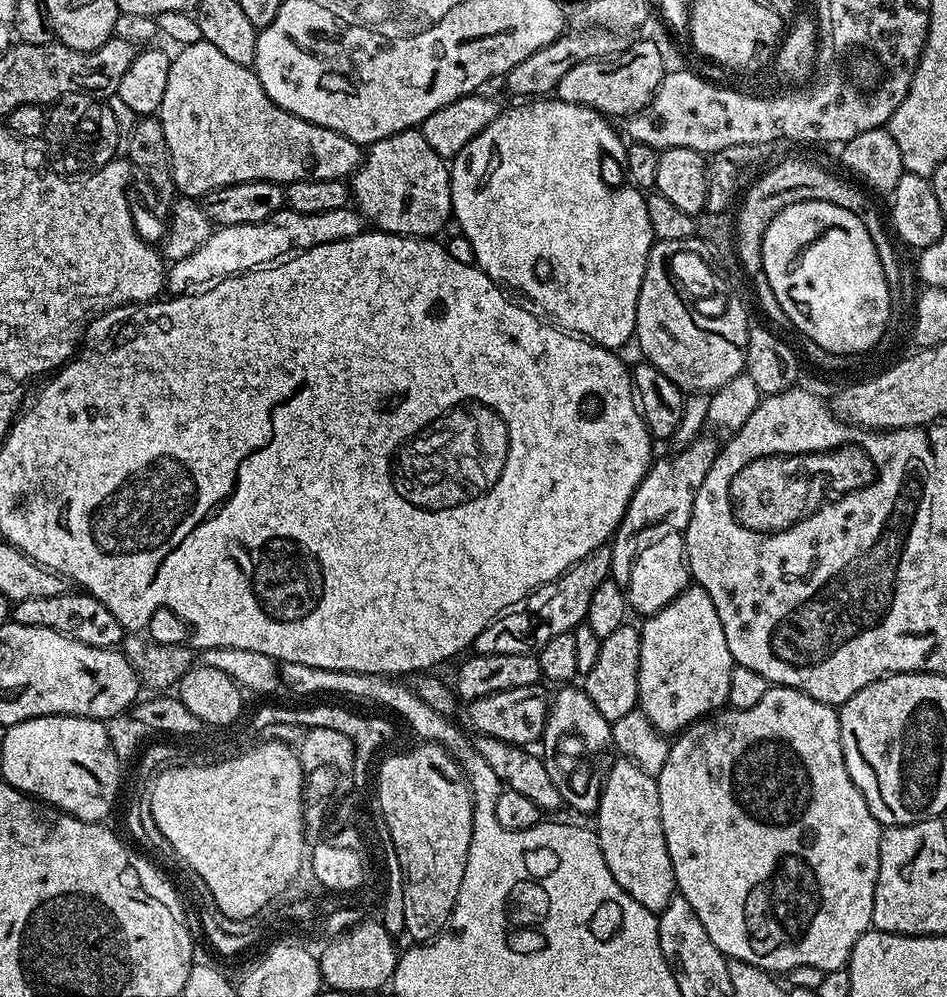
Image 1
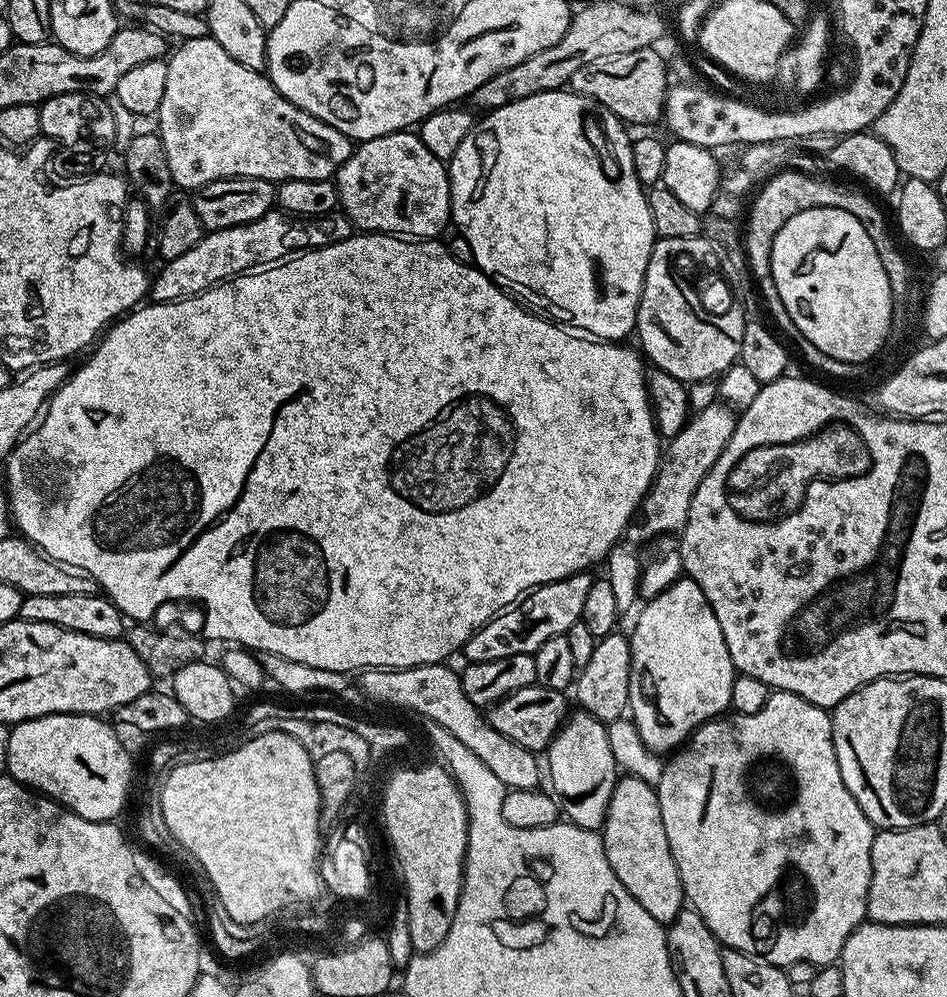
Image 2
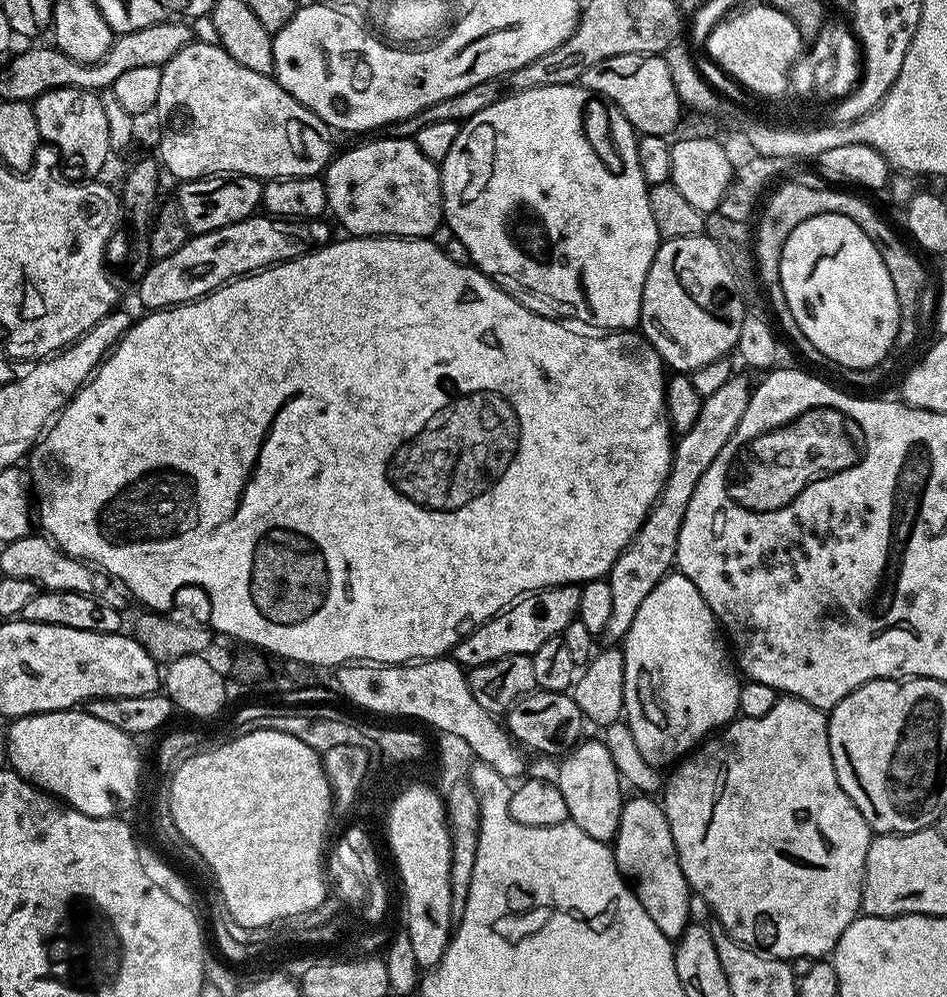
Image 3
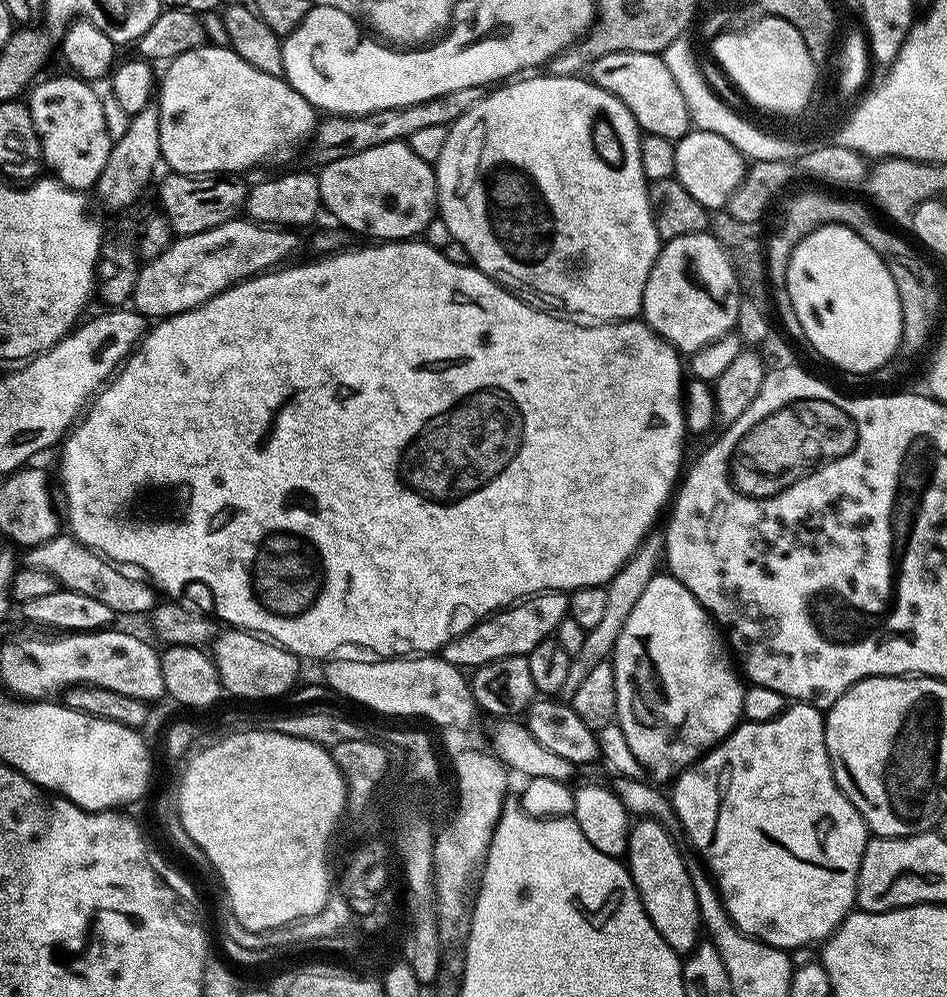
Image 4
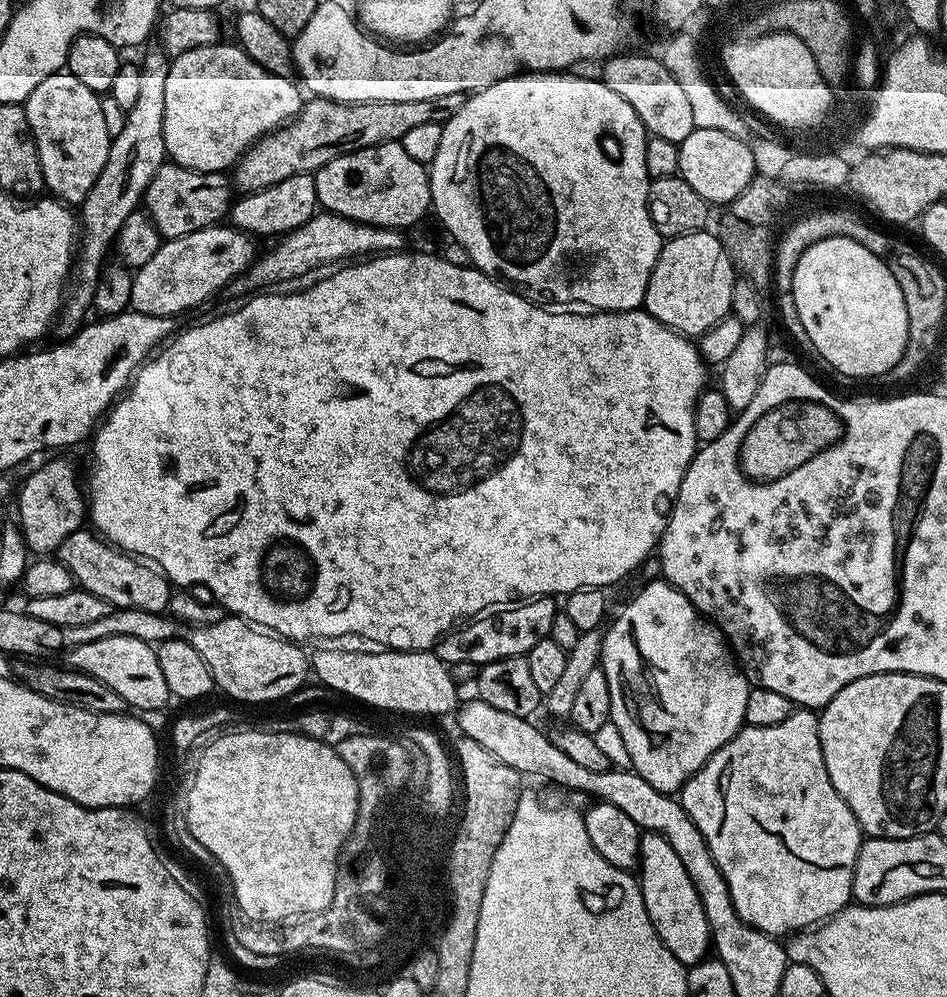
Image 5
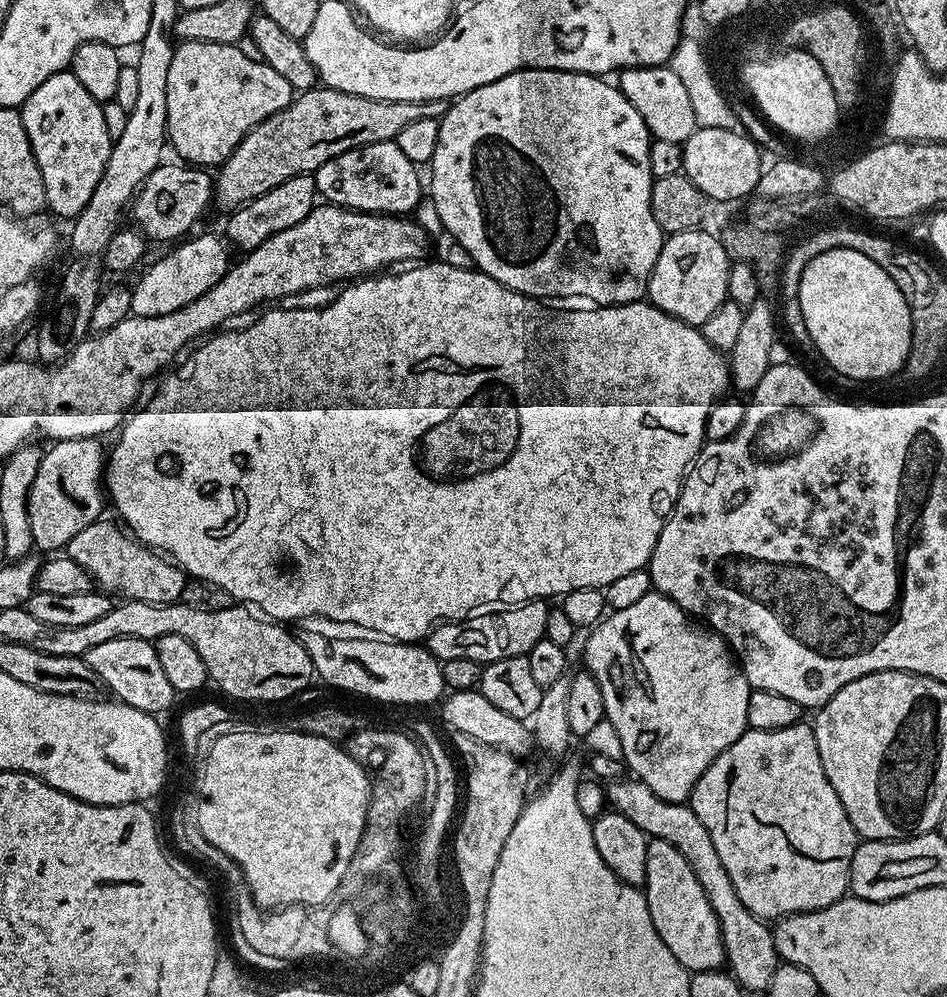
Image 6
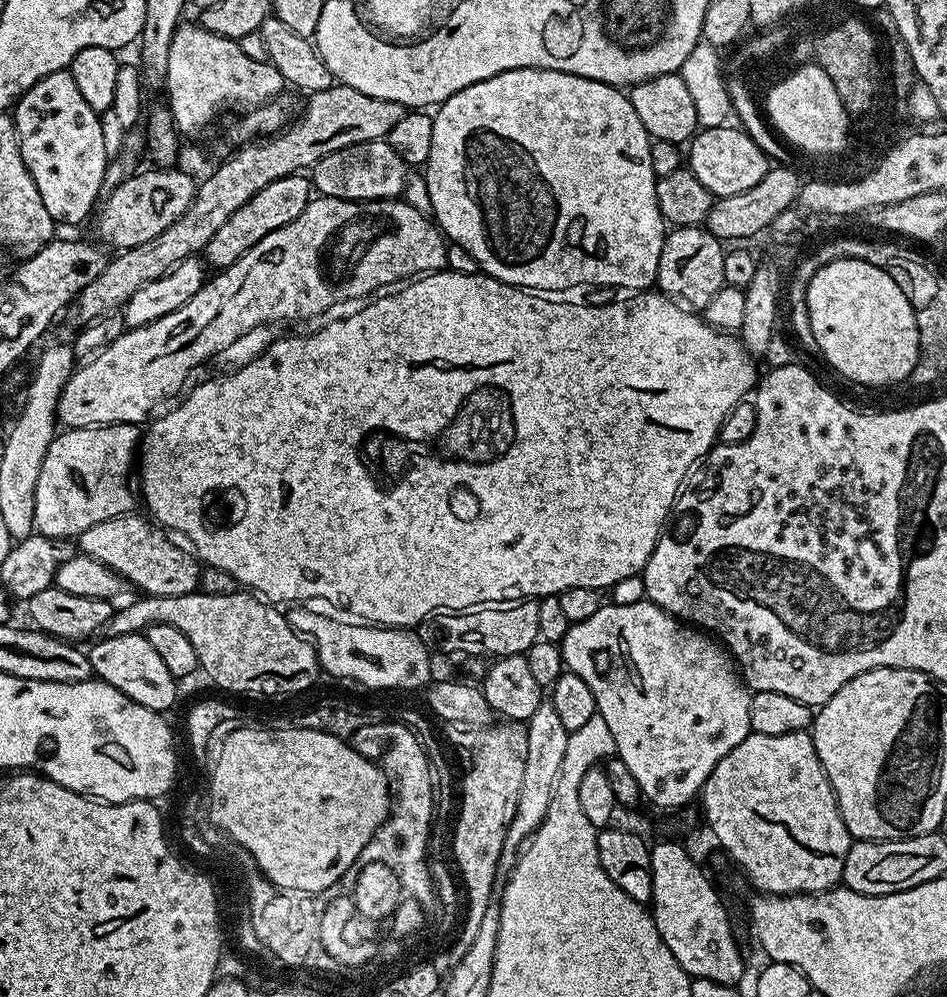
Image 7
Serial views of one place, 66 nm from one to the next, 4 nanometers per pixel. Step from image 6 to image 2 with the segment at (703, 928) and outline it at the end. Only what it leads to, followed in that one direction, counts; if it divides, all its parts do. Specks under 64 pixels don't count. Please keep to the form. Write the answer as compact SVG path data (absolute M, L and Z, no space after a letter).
M635 774L624 775L621 775L616 781L614 794L610 798L608 814L604 819L602 835L606 858L610 862L610 870L618 874L618 882L626 886L634 902L639 902L642 910L650 914L650 918L667 926L674 922L674 918L686 906L682 878L678 878L678 866L674 866L674 854L670 854L670 842L666 842L666 829L662 827L662 810L658 810L658 794L655 787L642 782L642 778Z

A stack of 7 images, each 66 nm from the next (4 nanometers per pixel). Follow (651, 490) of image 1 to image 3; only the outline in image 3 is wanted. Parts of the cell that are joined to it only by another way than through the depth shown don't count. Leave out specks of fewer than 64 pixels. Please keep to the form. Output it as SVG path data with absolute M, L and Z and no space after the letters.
M740 374L732 375L719 390L714 390L714 394L703 397L704 405L698 416L698 422L694 422L694 426L690 426L690 430L683 432L675 441L672 449L672 465L659 498L649 510L648 517L644 519L642 526L633 534L630 543L622 550L622 554L618 554L614 566L608 571L606 579L612 591L613 604L610 619L606 622L606 630L602 633L605 645L616 646L623 641L624 635L628 633L634 622L634 617L638 615L638 606L642 606L642 602L649 596L650 590L654 590L654 586L658 586L658 582L673 571L676 563L678 530L682 530L682 518L686 518L686 506L690 506L690 498L694 498L694 490L698 486L702 474L706 474L706 470L710 470L710 462L714 462L714 458L718 458L718 453L722 451L722 446L726 446L726 442L730 442L730 434L734 434L734 430L738 430L738 422L742 422L742 414L746 414L746 406L752 397L752 389L753 385L748 384L746 377L740 376Z

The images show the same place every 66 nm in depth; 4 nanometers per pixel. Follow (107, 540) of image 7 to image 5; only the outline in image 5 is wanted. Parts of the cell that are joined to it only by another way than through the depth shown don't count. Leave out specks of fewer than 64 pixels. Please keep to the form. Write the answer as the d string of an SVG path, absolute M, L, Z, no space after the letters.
M82 526L77 532L69 534L56 548L54 556L79 587L102 598L113 608L168 612L168 603L174 591L168 577L151 563L141 562L137 557L121 552L103 536L87 527Z

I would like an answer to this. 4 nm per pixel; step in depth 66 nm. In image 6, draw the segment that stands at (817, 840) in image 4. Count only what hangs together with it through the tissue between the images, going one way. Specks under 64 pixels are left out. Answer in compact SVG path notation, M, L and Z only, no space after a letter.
M801 722L794 726L786 726L782 730L746 730L698 778L692 788L690 803L694 814L702 818L702 826L710 830L710 838L714 842L714 850L718 850L718 858L722 858L722 866L726 866L726 874L730 874L730 882L734 882L734 890L738 890L738 898L742 898L746 910L765 922L775 922L781 916L792 916L795 912L813 912L822 910L834 902L844 899L850 892L850 866L854 862L858 837L834 786L830 786L830 778L826 778L826 770L822 770L822 758L818 754L816 729L811 723Z

